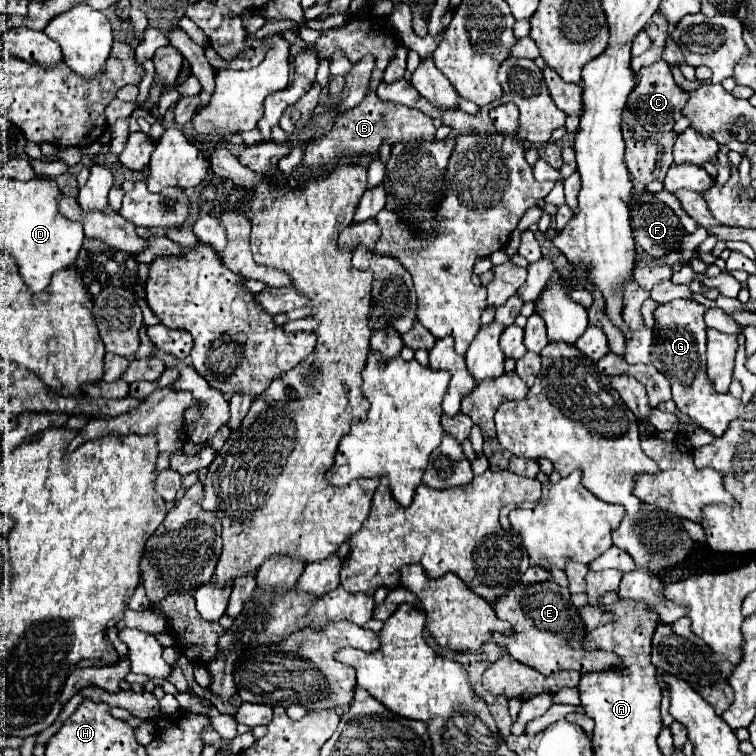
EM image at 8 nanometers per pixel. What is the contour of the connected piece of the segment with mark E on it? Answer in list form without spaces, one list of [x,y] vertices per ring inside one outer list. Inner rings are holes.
[[[554,580],[540,582],[540,584],[518,584],[516,588],[508,590],[492,604],[496,616],[506,620],[512,626],[512,636],[494,634],[496,642],[508,650],[512,658],[530,668],[550,676],[558,670],[578,670],[578,672],[600,672],[604,668],[614,668],[618,662],[614,654],[602,650],[582,650],[580,642],[584,642],[584,624],[578,616],[576,606],[570,600],[568,588],[558,586]]]

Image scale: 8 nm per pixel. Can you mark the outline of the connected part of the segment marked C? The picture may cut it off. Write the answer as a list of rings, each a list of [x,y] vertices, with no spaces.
[[[660,60],[656,64],[644,66],[638,72],[638,84],[628,98],[628,106],[630,106],[630,112],[638,118],[638,122],[648,132],[672,132],[676,120],[682,116],[682,108],[688,102],[688,98],[690,98],[688,92],[676,86],[670,66],[664,60]]]

